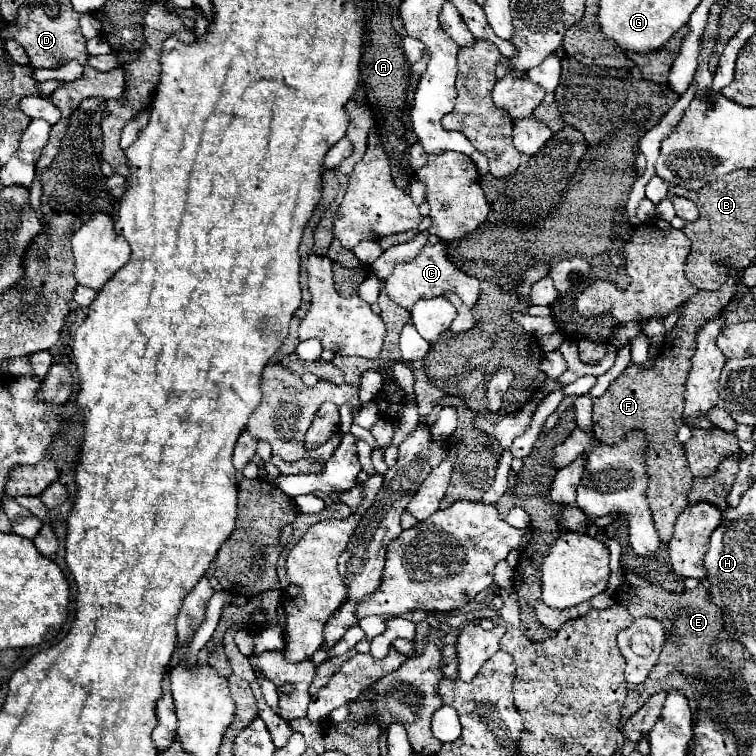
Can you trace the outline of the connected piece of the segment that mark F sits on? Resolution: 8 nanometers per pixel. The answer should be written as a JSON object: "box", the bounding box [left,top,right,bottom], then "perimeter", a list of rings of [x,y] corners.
{"box":[593,277,737,541],"perimeter":[[[729,277],[725,285],[717,291],[699,291],[683,305],[683,317],[669,331],[661,357],[657,359],[653,369],[627,367],[621,377],[617,377],[605,395],[593,399],[593,431],[601,443],[613,445],[613,441],[621,439],[631,429],[645,429],[649,437],[649,447],[645,451],[647,457],[647,473],[649,473],[649,489],[647,501],[651,507],[651,515],[655,527],[659,531],[661,541],[669,541],[673,535],[673,523],[677,515],[687,507],[687,491],[691,487],[693,475],[687,465],[685,449],[677,439],[677,429],[683,425],[683,393],[687,373],[691,369],[691,357],[695,353],[695,337],[697,329],[711,317],[717,317],[737,293],[737,277]]]}

